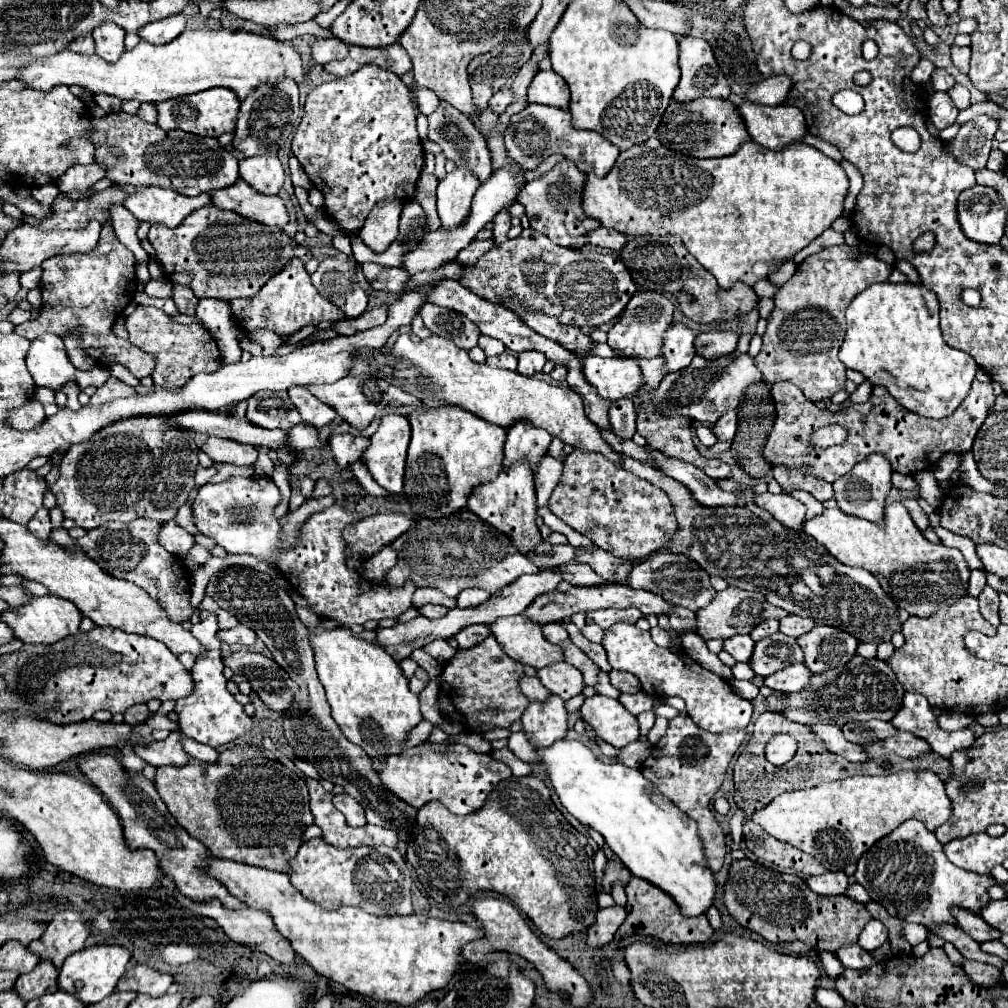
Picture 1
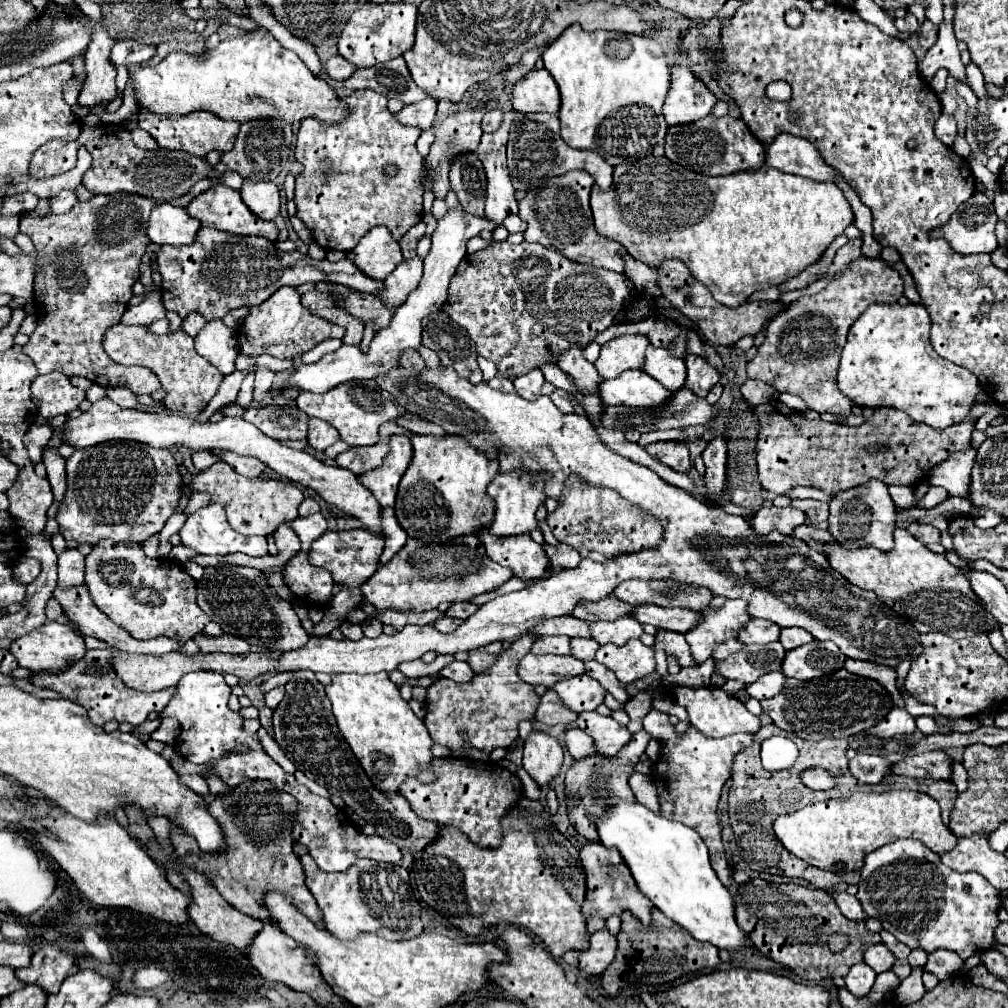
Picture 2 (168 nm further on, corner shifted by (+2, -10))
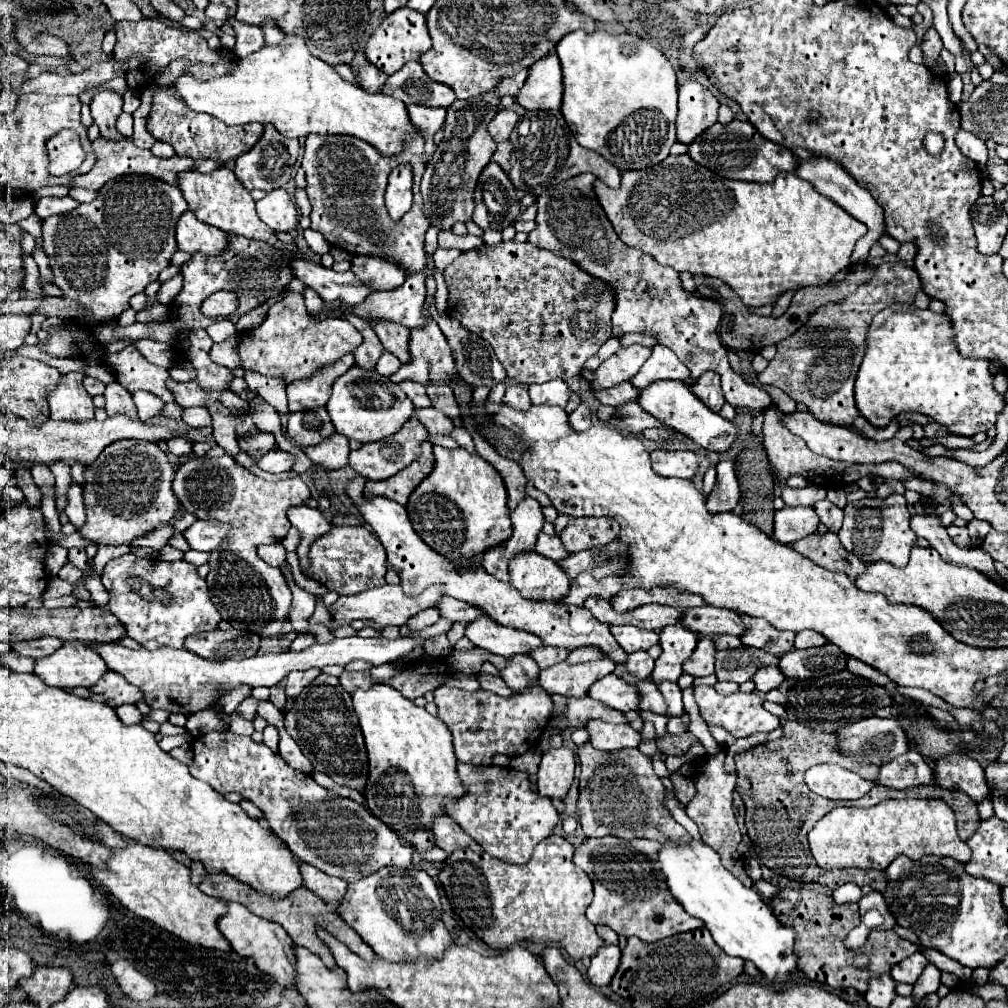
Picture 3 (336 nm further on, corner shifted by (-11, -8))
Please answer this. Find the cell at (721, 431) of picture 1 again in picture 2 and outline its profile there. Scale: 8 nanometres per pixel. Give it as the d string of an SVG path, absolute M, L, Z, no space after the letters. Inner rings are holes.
M716 436L702 452L706 464L706 488L710 494L718 494L726 486L726 438Z

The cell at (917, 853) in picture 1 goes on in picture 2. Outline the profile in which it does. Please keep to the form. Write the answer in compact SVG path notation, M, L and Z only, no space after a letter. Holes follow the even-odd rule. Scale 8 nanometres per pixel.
M902 838L892 844L886 844L866 856L864 866L860 870L858 894L864 912L872 918L878 918L882 928L892 932L900 942L910 948L922 948L926 952L934 952L936 948L946 948L956 952L962 960L972 956L976 950L984 950L994 946L994 928L1000 924L1000 892L986 882L976 872L954 872L940 862L940 856L926 848L922 842L912 838Z

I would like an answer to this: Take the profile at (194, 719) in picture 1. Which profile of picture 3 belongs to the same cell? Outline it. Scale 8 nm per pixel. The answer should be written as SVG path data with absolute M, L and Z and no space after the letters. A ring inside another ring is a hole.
M223 730L197 738L193 743L189 772L221 794L239 792L243 798L251 800L263 810L269 828L301 862L311 864L329 876L357 882L379 868L407 868L411 864L411 850L403 846L397 834L363 804L341 798L319 786L309 774L293 770L277 752L263 744L255 744L247 736L235 736L229 730Z

